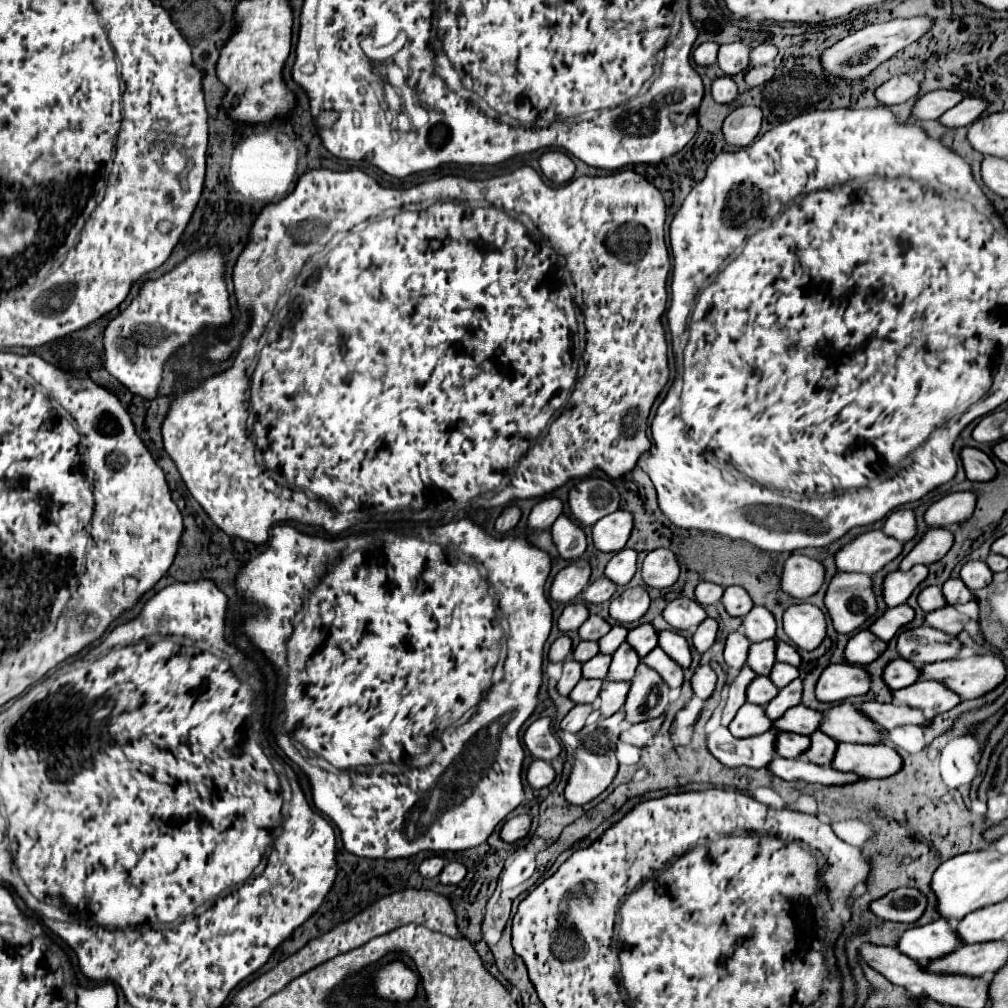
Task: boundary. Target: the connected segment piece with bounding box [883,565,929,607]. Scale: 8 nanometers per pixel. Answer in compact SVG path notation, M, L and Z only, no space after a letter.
M915 565L907 573L895 571L895 573L887 575L887 579L883 583L885 603L889 607L897 607L897 605L905 603L911 597L911 593L917 589L917 585L927 579L927 575L929 575L929 571L925 565Z

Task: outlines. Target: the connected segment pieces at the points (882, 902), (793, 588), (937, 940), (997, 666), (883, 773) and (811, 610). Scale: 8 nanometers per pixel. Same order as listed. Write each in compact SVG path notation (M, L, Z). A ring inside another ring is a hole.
M913 887L895 889L887 897L871 903L871 911L879 919L895 923L915 923L925 913L925 909L927 897Z
M791 555L783 567L783 591L795 599L815 595L825 581L825 567L821 561L805 555Z
M939 919L935 923L907 929L897 943L897 949L915 961L939 959L955 951L961 943L957 931L949 925L947 919Z
M987 653L967 659L949 659L921 667L923 679L943 681L961 699L977 699L1005 681L1007 669L1001 657Z
M841 743L833 767L839 767L839 771L859 771L859 775L867 777L891 777L901 771L903 759L885 743L883 747Z
M797 603L785 611L783 629L799 649L813 651L825 639L827 621L819 607L811 603Z

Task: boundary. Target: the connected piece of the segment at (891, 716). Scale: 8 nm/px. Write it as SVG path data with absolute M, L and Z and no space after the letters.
M863 703L861 707L867 709L867 715L871 715L887 731L901 725L919 725L919 727L931 725L931 717L925 717L925 713L915 707L895 703Z

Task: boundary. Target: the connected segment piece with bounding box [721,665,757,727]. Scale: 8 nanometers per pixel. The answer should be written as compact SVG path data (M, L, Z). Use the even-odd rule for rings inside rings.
M745 665L743 671L739 671L735 683L729 687L729 697L727 697L727 703L725 703L725 709L723 709L723 719L721 719L723 727L727 727L733 721L735 713L745 703L745 699L747 699L747 687L749 687L749 683L755 677L757 677L757 673L749 665Z

